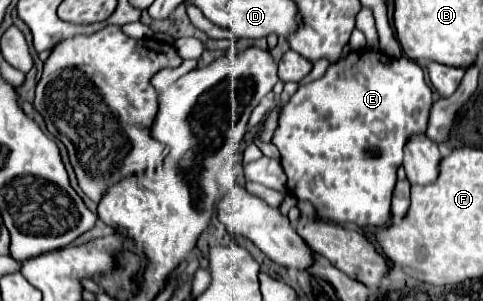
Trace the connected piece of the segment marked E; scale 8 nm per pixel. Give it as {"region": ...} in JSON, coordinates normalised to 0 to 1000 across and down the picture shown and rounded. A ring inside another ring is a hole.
{"region":[[[737,166],[737,173],[720,173],[712,193],[704,193],[696,213],[683,213],[675,246],[634,286],[621,286],[613,299],[613,312],[600,326],[600,339],[584,359],[580,379],[580,412],[567,439],[567,485],[580,498],[580,532],[584,532],[584,558],[596,585],[596,638],[613,658],[613,664],[634,664],[650,684],[654,698],[654,724],[675,731],[675,738],[692,738],[692,744],[712,744],[712,738],[729,738],[745,757],[791,757],[803,744],[807,718],[812,718],[812,638],[820,618],[820,571],[832,551],[832,525],[836,525],[836,485],[841,472],[857,452],[857,445],[882,445],[886,425],[886,392],[890,392],[890,359],[899,346],[899,312],[890,299],[890,286],[878,266],[878,239],[874,226],[832,186],[832,193],[812,193],[795,173],[774,173],[774,166]]]}

